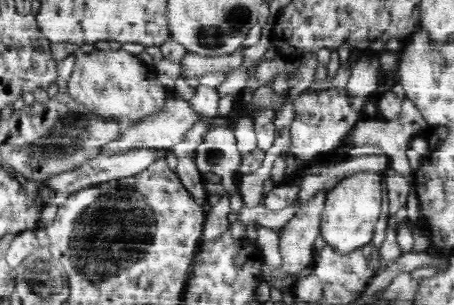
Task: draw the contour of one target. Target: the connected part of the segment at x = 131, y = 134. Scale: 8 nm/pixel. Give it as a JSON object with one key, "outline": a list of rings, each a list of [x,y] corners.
{"outline":[[[172,95],[166,103],[166,107],[160,113],[150,115],[141,122],[124,130],[117,140],[112,140],[102,144],[99,147],[99,153],[106,156],[121,154],[130,150],[140,148],[167,150],[174,145],[178,145],[183,139],[186,139],[188,130],[202,119],[202,112],[194,106],[192,100],[186,97],[177,97]]]}

